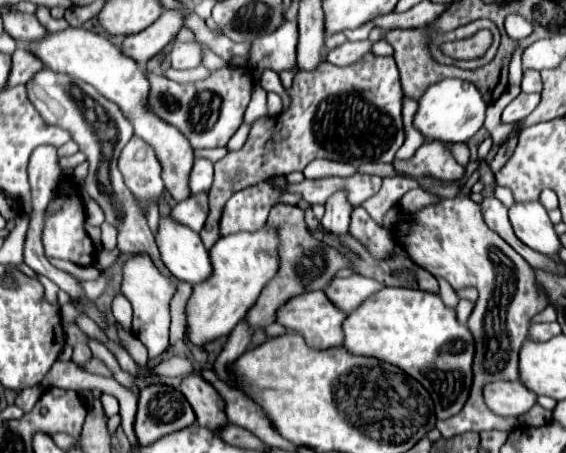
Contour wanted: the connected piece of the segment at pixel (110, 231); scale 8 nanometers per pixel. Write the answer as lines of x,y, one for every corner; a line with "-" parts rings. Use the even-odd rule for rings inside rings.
104,222
101,225
101,240
102,246
107,250
113,250
117,247
117,229
115,226

